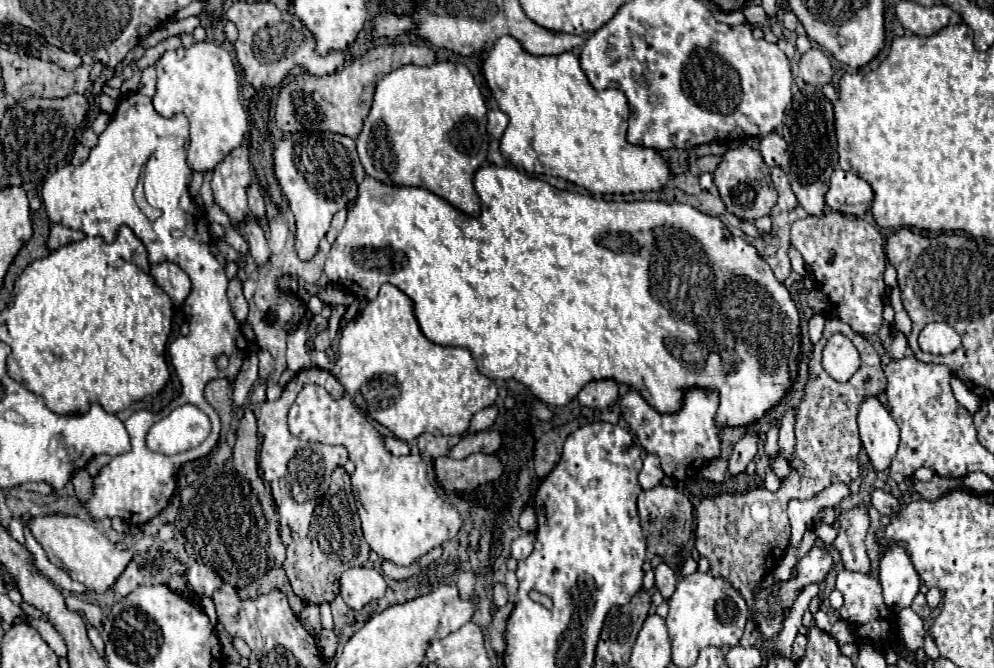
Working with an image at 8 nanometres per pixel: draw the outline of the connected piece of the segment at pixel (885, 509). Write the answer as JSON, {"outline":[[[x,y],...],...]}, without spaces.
{"outline":[[[874,491],[872,493],[872,505],[886,517],[892,517],[900,511],[898,499],[892,493],[886,493],[886,491]]]}

